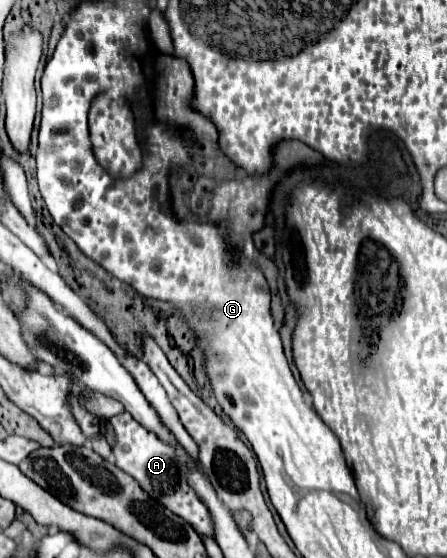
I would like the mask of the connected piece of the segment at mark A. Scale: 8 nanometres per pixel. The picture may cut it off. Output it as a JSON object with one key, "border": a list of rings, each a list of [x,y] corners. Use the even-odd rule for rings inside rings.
{"border":[[[126,411],[120,413],[120,415],[110,417],[110,425],[112,425],[114,435],[116,435],[116,445],[112,449],[114,451],[114,457],[116,457],[116,467],[120,467],[122,471],[126,471],[128,475],[132,475],[140,483],[142,491],[148,497],[152,497],[162,507],[170,509],[174,515],[178,515],[184,521],[188,521],[198,535],[206,535],[206,537],[216,539],[212,515],[210,515],[206,503],[192,489],[192,485],[188,481],[186,461],[176,455],[174,447],[168,445],[168,443],[164,443],[154,431],[142,427]],[[178,459],[180,459],[180,467],[178,467]]]}

